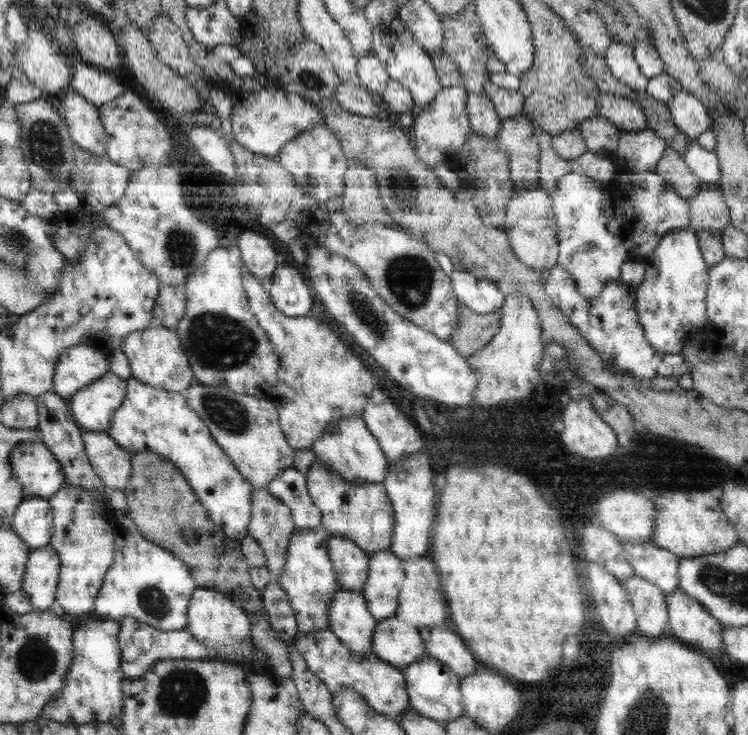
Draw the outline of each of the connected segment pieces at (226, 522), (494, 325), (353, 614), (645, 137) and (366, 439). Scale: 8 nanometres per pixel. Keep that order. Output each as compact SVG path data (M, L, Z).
M134 377L126 380L127 391L122 404L111 416L111 425L106 431L115 442L131 453L160 454L177 466L193 488L202 506L209 512L209 517L232 541L240 541L249 534L253 486L241 474L230 457L214 442L208 427L188 406L184 393L148 386Z
M458 304L459 321L453 339L449 343L463 356L469 357L489 341L500 328L500 316L487 317Z
M340 588L329 606L329 626L340 643L364 655L372 651L372 635L377 620L370 614L363 594Z
M652 129L622 131L620 146L616 149L616 160L624 158L626 173L655 172L667 147L666 142Z
M360 416L335 418L326 427L320 440L316 440L312 445L311 450L335 474L339 474L351 484L380 483L386 478L389 460Z

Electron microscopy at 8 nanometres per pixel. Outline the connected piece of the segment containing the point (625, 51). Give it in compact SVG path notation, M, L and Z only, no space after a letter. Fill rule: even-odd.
M612 41L605 52L605 61L610 72L626 86L636 91L644 91L649 78L642 74L634 58L634 49L627 42Z

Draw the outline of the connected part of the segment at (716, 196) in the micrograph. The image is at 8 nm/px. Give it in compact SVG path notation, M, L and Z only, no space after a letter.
M704 190L689 199L690 230L716 229L721 231L731 224L728 207L721 192Z

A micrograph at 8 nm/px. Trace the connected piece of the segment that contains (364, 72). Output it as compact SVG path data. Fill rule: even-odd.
M373 49L369 51L369 54L358 59L357 73L361 82L360 86L379 98L391 79Z

